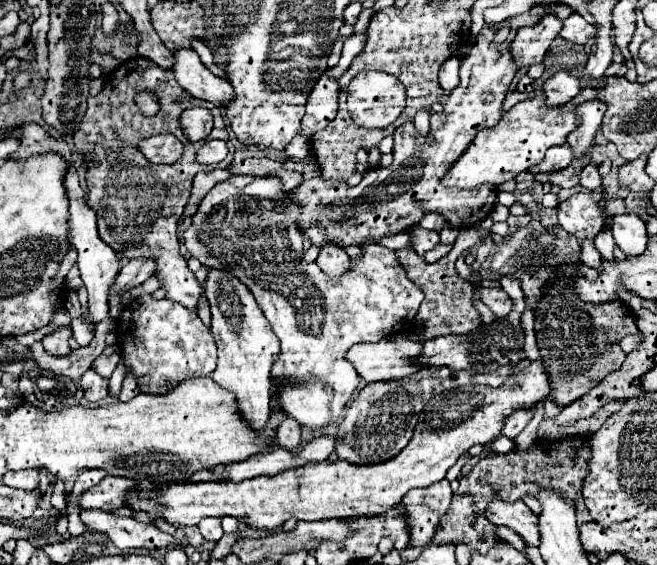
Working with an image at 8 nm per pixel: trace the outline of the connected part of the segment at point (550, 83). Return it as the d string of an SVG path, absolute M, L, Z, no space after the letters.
M568 72L568 78L548 78L544 82L544 94L548 106L560 106L570 102L580 92L580 80Z

